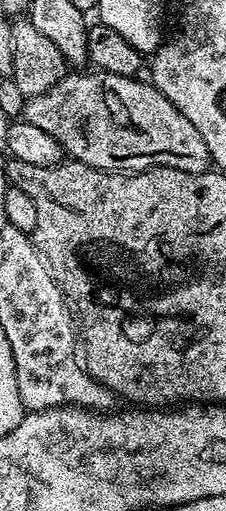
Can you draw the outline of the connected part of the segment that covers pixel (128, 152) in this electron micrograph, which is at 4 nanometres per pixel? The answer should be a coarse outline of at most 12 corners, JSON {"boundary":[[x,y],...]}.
{"boundary":[[72,71],[23,120],[71,160],[210,169],[194,123],[136,77]]}

